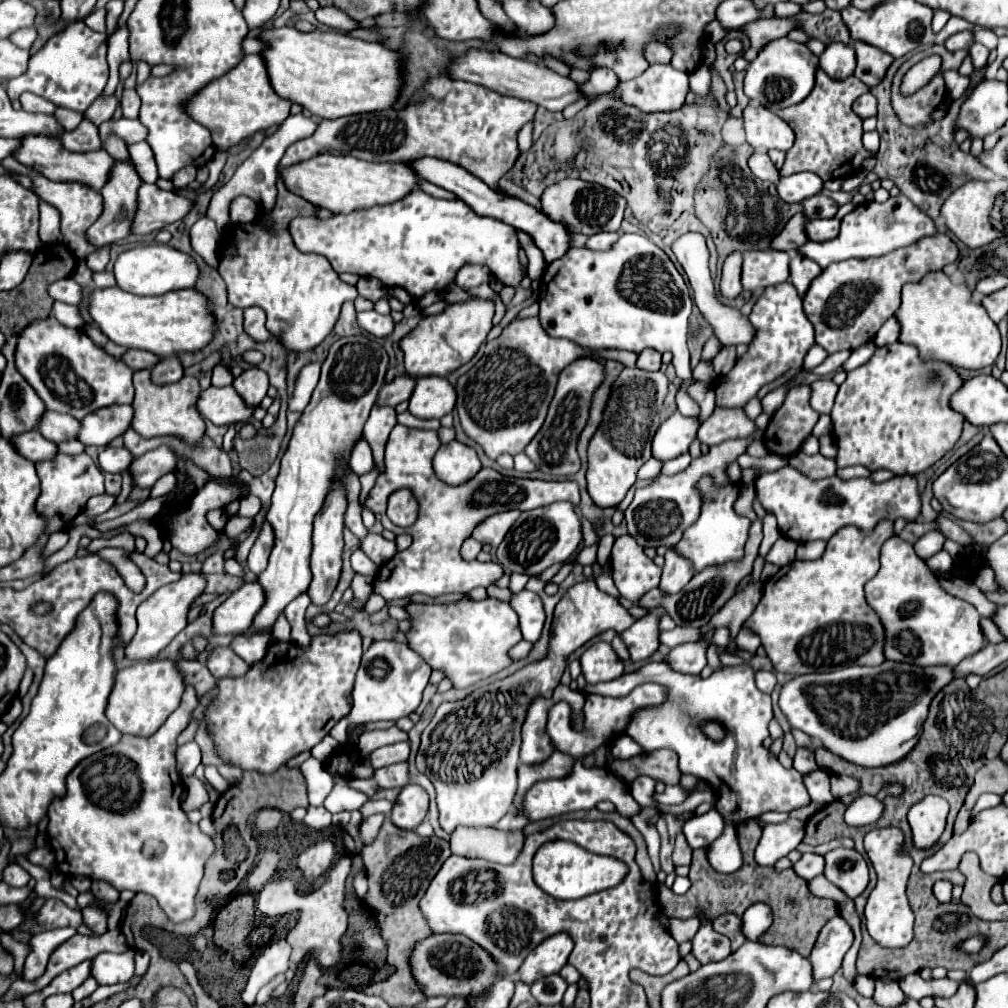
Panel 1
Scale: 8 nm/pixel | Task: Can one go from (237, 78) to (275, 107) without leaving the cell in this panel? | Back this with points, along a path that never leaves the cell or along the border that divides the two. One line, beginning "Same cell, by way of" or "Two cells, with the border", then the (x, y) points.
Same cell, by way of (270, 113)

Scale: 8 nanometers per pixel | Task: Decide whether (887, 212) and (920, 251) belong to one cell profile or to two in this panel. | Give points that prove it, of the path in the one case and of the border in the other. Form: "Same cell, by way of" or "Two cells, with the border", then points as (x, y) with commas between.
Two cells, with the border (828, 266), (833, 262), (842, 262), (850, 259), (885, 256), (885, 254), (890, 254), (893, 250), (910, 246), (921, 238), (933, 237), (940, 231)

